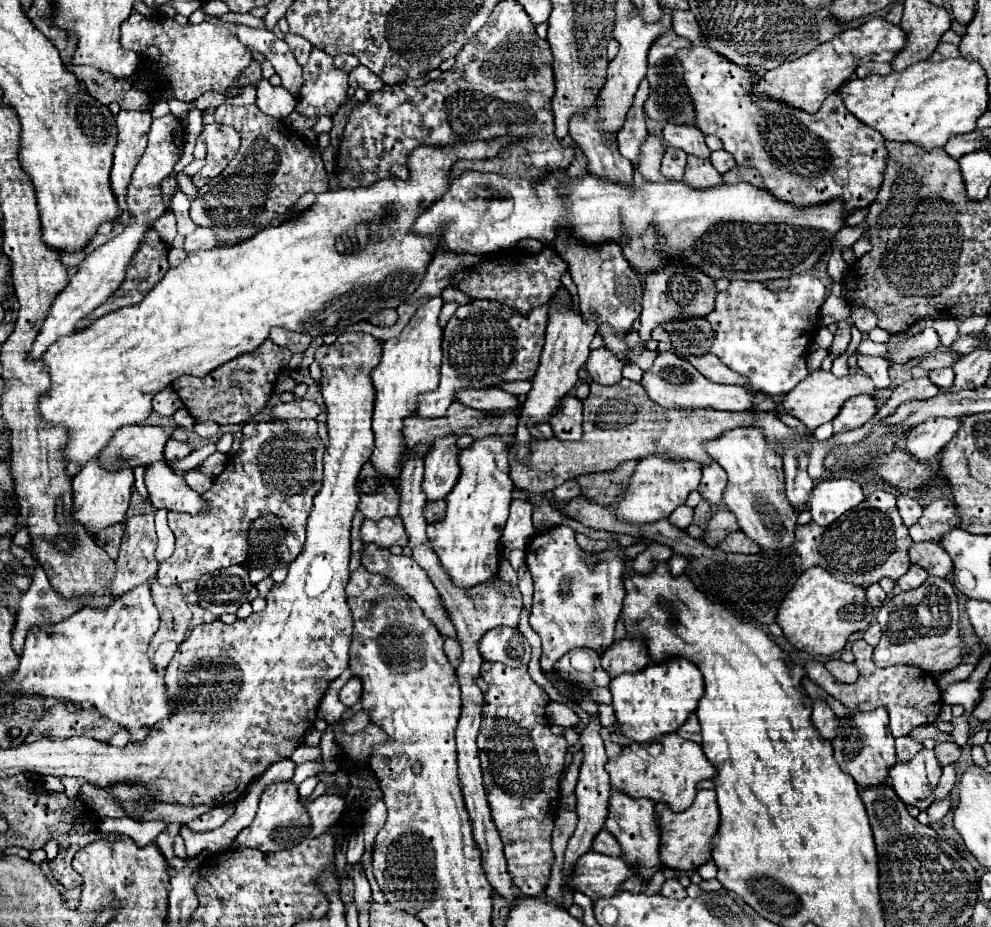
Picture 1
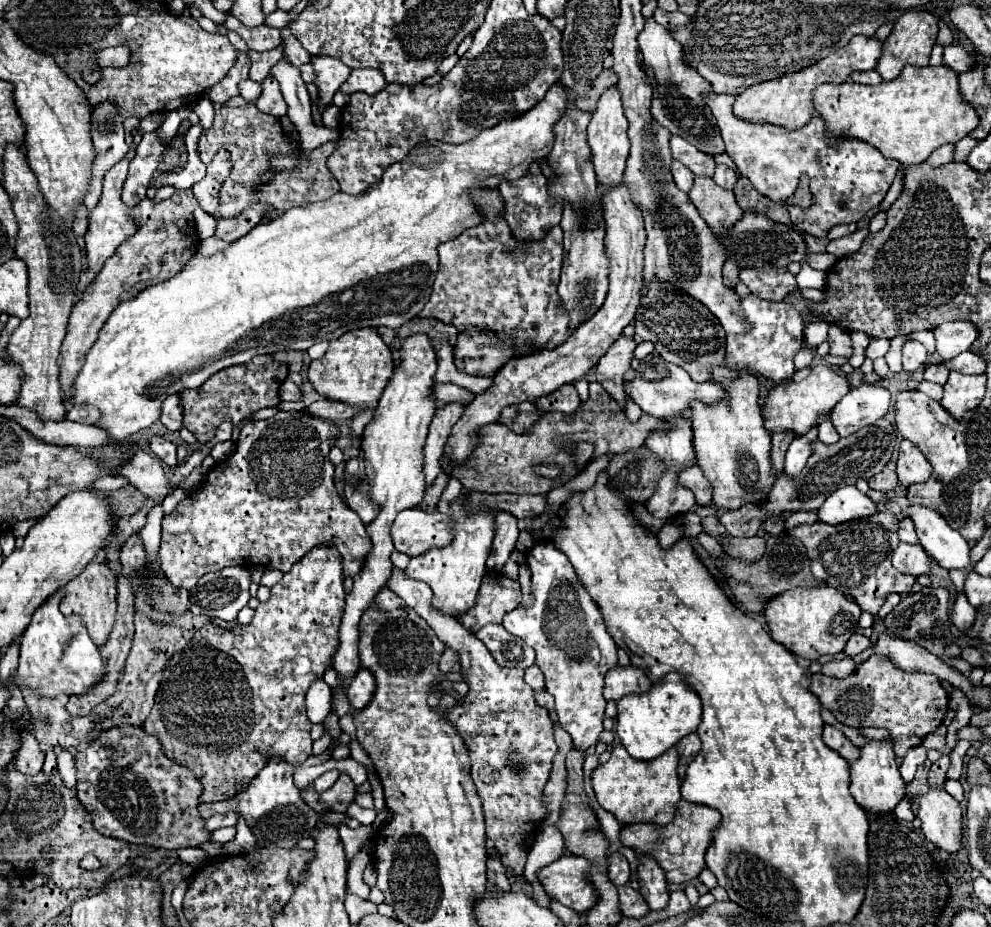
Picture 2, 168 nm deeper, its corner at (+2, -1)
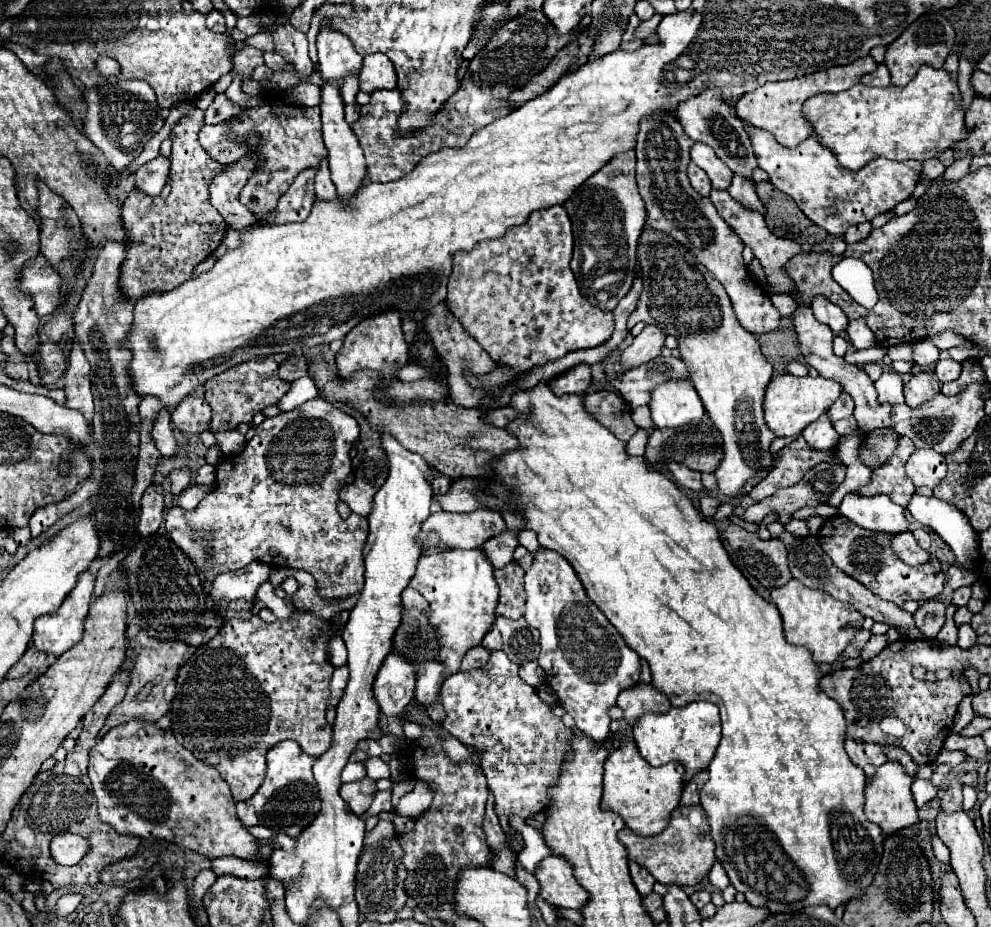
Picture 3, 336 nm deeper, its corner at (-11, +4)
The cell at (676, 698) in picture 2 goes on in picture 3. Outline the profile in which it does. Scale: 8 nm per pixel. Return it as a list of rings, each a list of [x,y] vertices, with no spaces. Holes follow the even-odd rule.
[[[705,701],[689,703],[683,709],[671,709],[665,715],[645,715],[637,721],[633,727],[633,737],[639,747],[641,757],[651,763],[653,767],[665,765],[669,761],[677,761],[685,767],[683,783],[689,783],[701,769],[707,769],[715,749],[721,741],[721,721],[719,721],[719,709]]]

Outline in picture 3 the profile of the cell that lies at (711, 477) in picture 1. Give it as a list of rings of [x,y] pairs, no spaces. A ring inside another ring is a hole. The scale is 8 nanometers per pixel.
[[[671,461],[667,467],[669,467],[669,471],[673,473],[673,477],[677,479],[677,483],[681,487],[693,489],[693,491],[701,491],[703,489],[703,485],[701,485],[701,473],[691,471],[689,467],[685,467],[681,463],[675,463],[675,461]]]

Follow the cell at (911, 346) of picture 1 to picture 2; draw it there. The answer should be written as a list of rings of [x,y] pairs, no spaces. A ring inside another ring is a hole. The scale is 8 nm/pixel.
[[[914,340],[904,342],[904,346],[902,346],[902,368],[904,370],[914,372],[914,370],[922,368],[926,358],[928,358],[928,350],[924,348],[924,344],[914,342]]]

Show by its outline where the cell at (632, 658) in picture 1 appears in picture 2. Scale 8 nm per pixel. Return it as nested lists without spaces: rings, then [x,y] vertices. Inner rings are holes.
[[[616,666],[604,676],[604,698],[618,700],[630,692],[646,692],[650,688],[650,678],[638,666]]]

